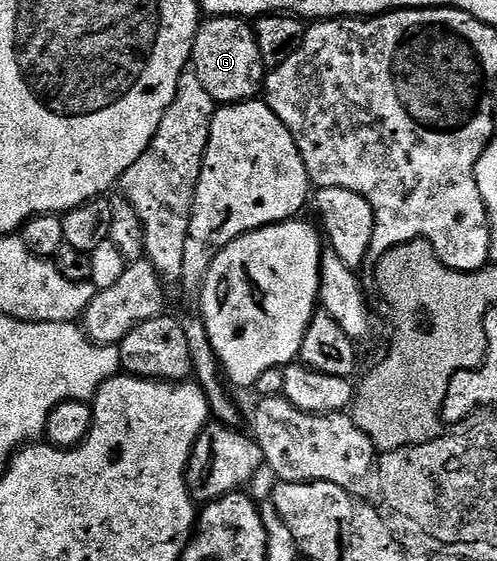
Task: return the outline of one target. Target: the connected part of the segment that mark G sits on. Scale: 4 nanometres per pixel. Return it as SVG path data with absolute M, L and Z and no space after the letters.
M211 16L203 19L194 39L192 71L198 75L215 105L255 99L264 84L264 67L253 27L245 19L236 16Z

